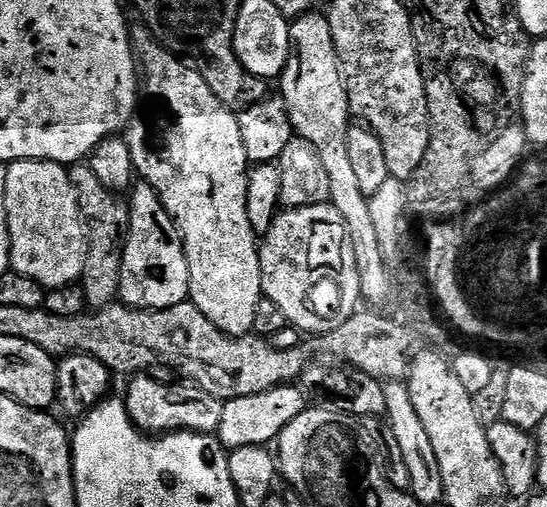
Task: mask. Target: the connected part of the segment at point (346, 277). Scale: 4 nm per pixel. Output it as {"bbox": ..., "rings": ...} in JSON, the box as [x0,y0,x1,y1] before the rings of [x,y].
{"bbox":[258,203,363,337],"rings":[[[329,203],[283,210],[274,218],[270,232],[261,240],[258,256],[263,296],[273,301],[280,308],[280,313],[284,313],[287,324],[297,327],[299,332],[306,334],[307,331],[313,337],[321,337],[332,329],[340,329],[340,325],[344,325],[344,321],[348,321],[363,302],[352,237],[344,217],[340,217]]]}

